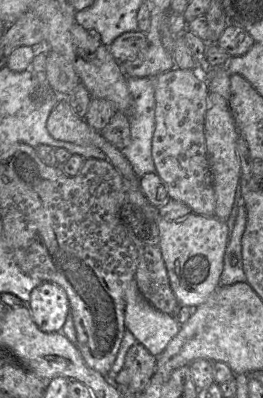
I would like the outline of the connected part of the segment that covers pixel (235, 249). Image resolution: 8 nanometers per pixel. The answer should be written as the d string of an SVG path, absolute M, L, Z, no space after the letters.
M241 195L238 211L234 217L234 228L227 241L224 266L220 276L220 286L246 282L242 259L242 237L245 231L246 221L247 213L245 202Z

